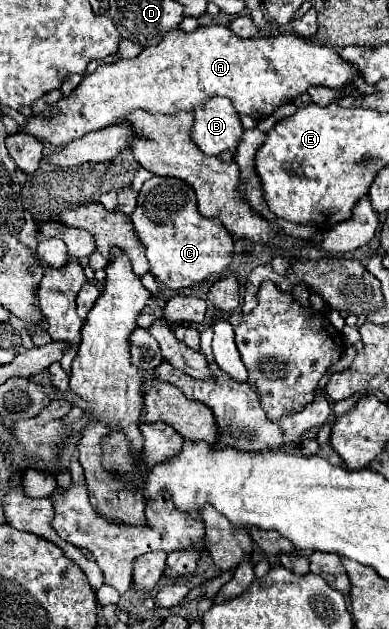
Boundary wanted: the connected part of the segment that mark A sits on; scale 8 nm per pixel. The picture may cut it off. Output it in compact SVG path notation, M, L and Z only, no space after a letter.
M211 25L211 27L197 27L193 33L185 33L181 29L175 29L165 35L165 39L153 47L143 49L133 59L117 59L115 63L99 65L97 71L83 75L81 83L73 89L71 95L61 97L59 103L53 103L43 113L33 113L19 131L25 131L39 141L47 141L53 147L67 145L73 139L79 139L91 131L105 129L107 125L117 125L127 121L127 115L131 111L143 109L147 113L163 113L163 115L175 115L179 111L193 113L195 107L201 107L207 103L207 99L215 95L229 97L241 115L249 115L255 121L261 117L271 115L271 111L279 109L283 103L291 103L295 97L303 95L311 85L323 85L337 91L343 91L347 83L355 83L359 91L365 95L373 93L373 85L365 85L357 69L329 49L327 45L307 41L299 35L265 35L265 37L253 37L253 39L239 39L235 37L229 27L223 25Z

